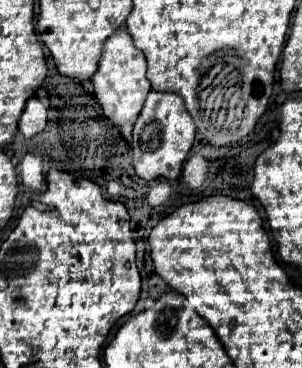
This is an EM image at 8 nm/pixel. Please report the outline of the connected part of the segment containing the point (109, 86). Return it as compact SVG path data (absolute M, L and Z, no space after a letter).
M118 29L114 37L110 37L104 43L104 53L98 65L96 75L92 77L94 85L94 97L102 107L102 113L114 127L122 127L126 123L132 123L138 119L138 113L142 111L142 105L146 101L146 95L150 91L150 81L146 77L147 61L142 57L142 51L138 51L132 43L132 37L126 29Z

